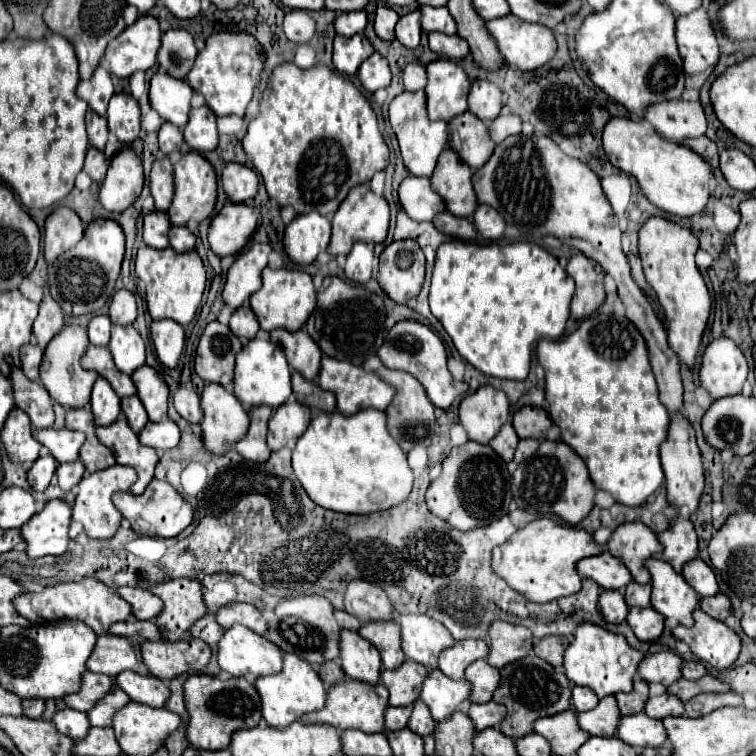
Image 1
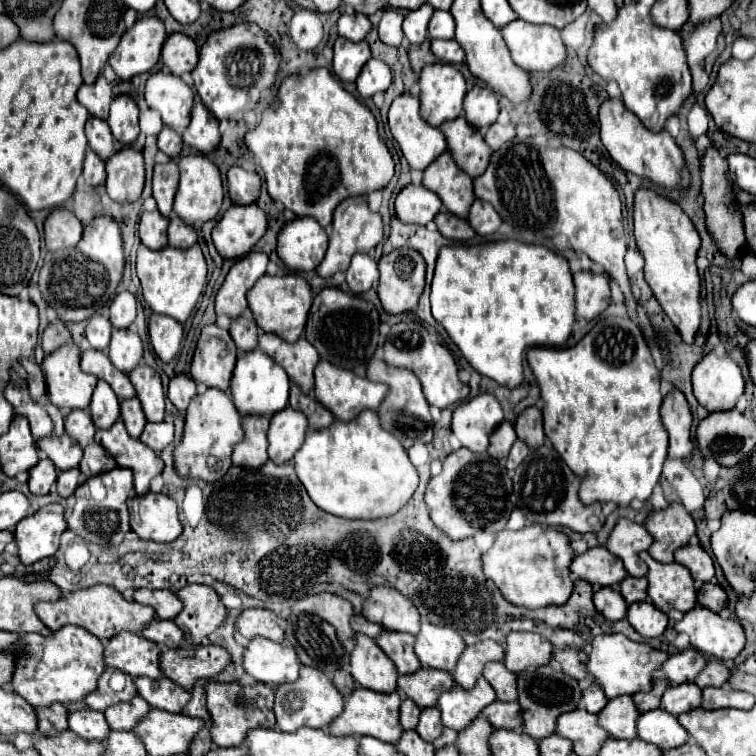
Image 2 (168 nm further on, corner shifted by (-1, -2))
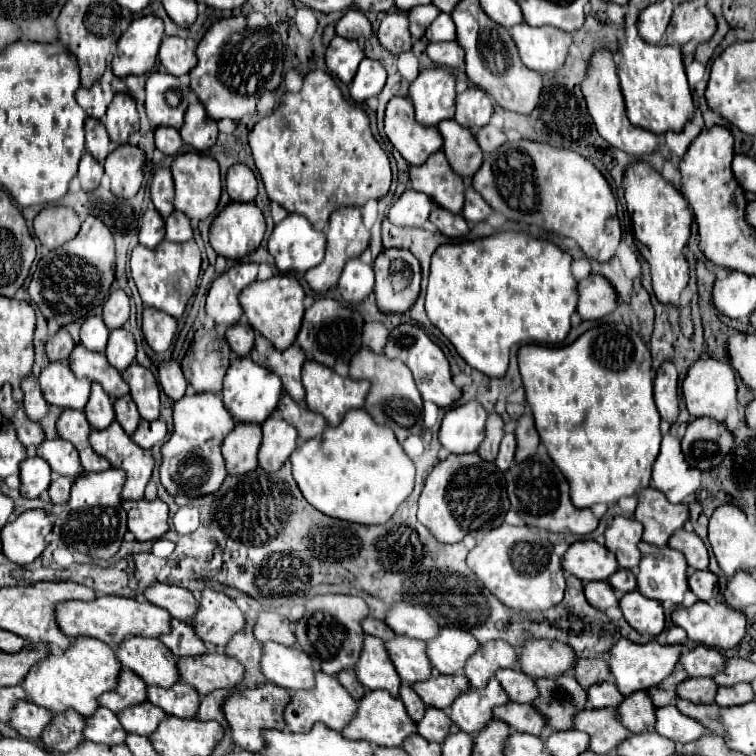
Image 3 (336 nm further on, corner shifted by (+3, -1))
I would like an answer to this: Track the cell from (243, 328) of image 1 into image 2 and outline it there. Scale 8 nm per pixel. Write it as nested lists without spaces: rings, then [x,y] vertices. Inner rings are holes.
[[[245,311],[241,317],[231,321],[229,333],[233,337],[233,341],[237,343],[237,347],[241,351],[253,351],[253,347],[257,347],[257,339],[259,339],[259,327],[255,323],[255,319],[251,317],[249,311]]]

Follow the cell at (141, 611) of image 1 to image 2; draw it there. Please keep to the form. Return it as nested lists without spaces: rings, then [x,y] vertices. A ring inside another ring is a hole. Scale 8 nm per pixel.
[[[135,589],[135,601],[151,605],[159,619],[175,619],[181,613],[181,601],[169,589]]]

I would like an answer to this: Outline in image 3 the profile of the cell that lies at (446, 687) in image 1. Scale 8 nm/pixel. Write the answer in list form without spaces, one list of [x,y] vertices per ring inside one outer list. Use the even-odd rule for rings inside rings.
[[[489,678],[485,688],[481,690],[469,688],[463,694],[459,694],[451,704],[449,718],[459,730],[467,734],[475,734],[477,730],[481,730],[481,726],[485,726],[485,722],[489,722],[491,710],[507,702],[509,698],[501,688],[501,684],[495,678]]]

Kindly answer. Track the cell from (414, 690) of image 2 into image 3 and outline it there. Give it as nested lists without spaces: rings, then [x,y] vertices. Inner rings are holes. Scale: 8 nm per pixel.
[[[433,674],[431,678],[423,682],[415,682],[411,686],[419,698],[425,702],[425,706],[435,706],[435,708],[449,708],[453,704],[453,698],[457,694],[465,692],[469,688],[465,676],[441,676]]]

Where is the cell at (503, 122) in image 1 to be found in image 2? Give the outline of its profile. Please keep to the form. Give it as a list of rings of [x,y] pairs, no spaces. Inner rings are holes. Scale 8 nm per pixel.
[[[493,123],[487,133],[485,133],[485,143],[495,151],[499,149],[503,143],[511,141],[515,137],[515,127],[513,125],[501,125],[501,123]]]

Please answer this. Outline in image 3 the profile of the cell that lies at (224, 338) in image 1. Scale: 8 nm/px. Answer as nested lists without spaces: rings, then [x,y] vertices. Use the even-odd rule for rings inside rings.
[[[201,328],[183,358],[183,374],[195,392],[221,394],[221,382],[231,362],[231,348],[217,330]]]

